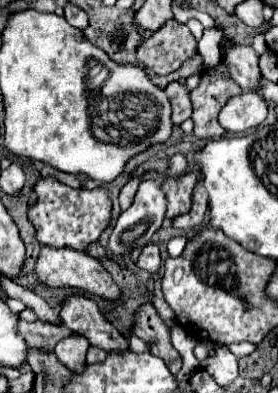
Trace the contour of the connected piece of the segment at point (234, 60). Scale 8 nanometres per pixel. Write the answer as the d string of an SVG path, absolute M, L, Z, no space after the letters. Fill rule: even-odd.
M236 42L228 48L222 48L222 54L230 68L232 78L242 86L242 90L258 92L260 80L262 80L262 72L258 66L258 54L250 46L240 46Z

